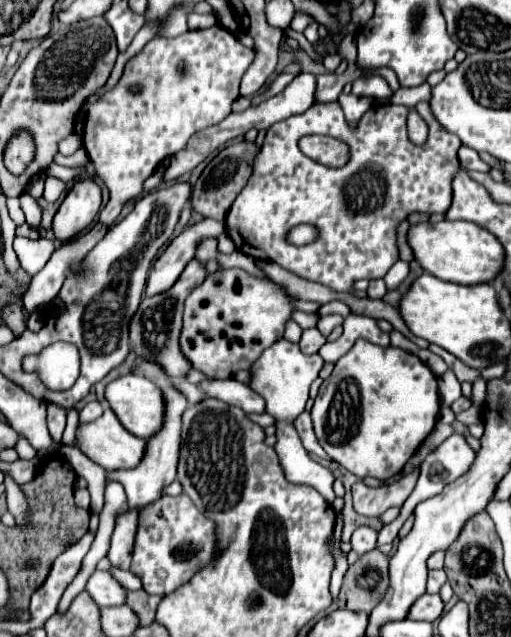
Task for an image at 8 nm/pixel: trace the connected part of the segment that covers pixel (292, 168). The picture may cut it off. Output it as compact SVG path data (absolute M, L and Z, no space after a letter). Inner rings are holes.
M334 101L334 105L314 105L302 115L272 125L266 133L264 147L256 157L254 173L226 217L226 231L236 249L254 259L274 261L298 277L328 285L334 291L350 291L358 279L384 277L386 271L398 261L396 225L412 211L446 213L452 201L452 179L462 169L456 157L458 137L446 133L436 123L428 103L418 103L414 109L428 125L428 139L424 145L416 145L408 139L406 117L410 109L390 103L380 103L368 109L356 127L348 125L338 101ZM304 135L330 135L346 141L352 153L350 161L338 169L314 163L298 149L298 141ZM300 223L314 225L320 237L314 245L294 249L294 245L288 245L288 231Z

